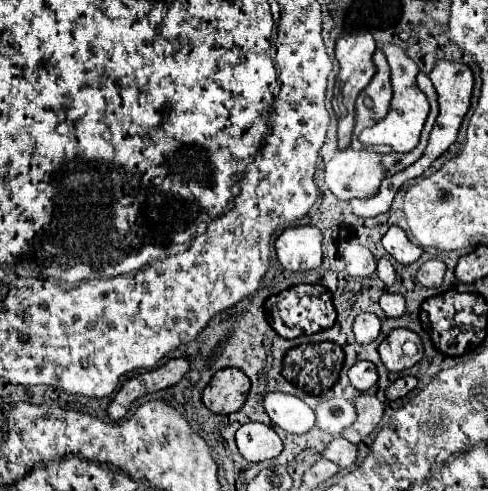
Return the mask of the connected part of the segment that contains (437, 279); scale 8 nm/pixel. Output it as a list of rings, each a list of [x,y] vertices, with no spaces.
[[[429,260],[425,262],[419,272],[417,272],[417,280],[427,286],[427,288],[437,288],[443,282],[443,274],[445,274],[445,262],[441,260]]]

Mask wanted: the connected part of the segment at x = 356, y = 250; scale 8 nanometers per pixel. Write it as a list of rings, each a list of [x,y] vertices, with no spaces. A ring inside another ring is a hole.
[[[353,244],[347,246],[343,258],[345,258],[347,272],[355,278],[365,278],[375,272],[375,258],[365,246],[353,246]]]

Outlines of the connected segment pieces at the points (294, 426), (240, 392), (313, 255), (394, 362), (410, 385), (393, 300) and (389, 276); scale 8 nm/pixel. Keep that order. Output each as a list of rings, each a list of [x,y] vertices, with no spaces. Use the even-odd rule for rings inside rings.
[[[267,392],[263,406],[271,422],[289,434],[305,434],[315,426],[313,410],[297,396],[285,392]]]
[[[223,368],[211,378],[201,400],[215,414],[231,414],[243,406],[249,388],[249,378],[239,368]]]
[[[291,226],[275,240],[277,260],[285,270],[313,270],[321,264],[321,230],[315,226]]]
[[[395,328],[395,330],[391,330],[391,332],[387,334],[387,338],[379,344],[379,354],[381,354],[381,360],[383,360],[383,364],[385,364],[385,368],[387,368],[389,372],[407,370],[407,368],[415,366],[415,364],[421,360],[421,356],[423,356],[421,338],[419,338],[415,332],[407,330],[407,328]],[[407,340],[415,342],[417,348],[419,348],[419,352],[417,352],[415,356],[411,356],[411,358],[405,356],[403,350],[401,350],[401,346],[403,346]]]
[[[401,376],[391,386],[385,388],[385,396],[387,396],[387,400],[397,400],[397,398],[403,398],[405,394],[409,394],[415,386],[417,386],[415,376]]]
[[[399,292],[397,294],[383,294],[379,304],[387,316],[403,316],[405,314],[405,298]]]
[[[385,258],[377,260],[377,276],[379,276],[385,284],[393,284],[393,282],[395,282],[395,268],[391,266],[389,260],[385,260]]]

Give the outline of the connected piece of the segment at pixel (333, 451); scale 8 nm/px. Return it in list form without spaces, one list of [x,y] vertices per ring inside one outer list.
[[[333,438],[323,456],[331,462],[335,462],[339,468],[349,468],[355,464],[355,458],[357,458],[357,446],[353,446],[351,442],[347,442],[345,438]]]

